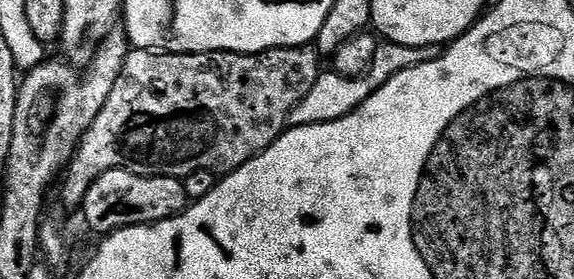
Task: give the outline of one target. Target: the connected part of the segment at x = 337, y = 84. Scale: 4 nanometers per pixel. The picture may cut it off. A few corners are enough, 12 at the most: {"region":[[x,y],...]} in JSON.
{"region":[[383,41],[364,76],[319,73],[291,127],[340,120],[439,47]]}

